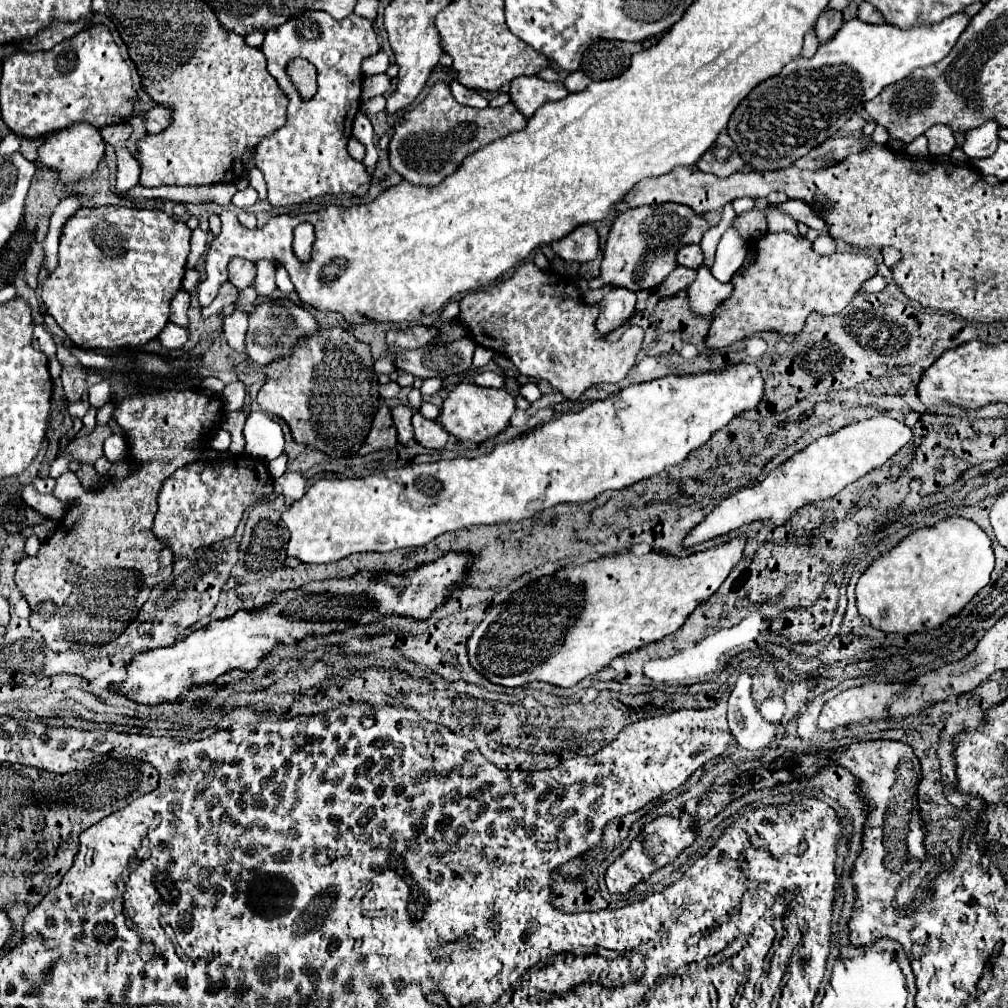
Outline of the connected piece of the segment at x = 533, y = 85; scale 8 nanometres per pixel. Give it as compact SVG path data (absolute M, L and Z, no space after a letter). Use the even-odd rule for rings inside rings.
M519 76L511 82L509 88L511 102L527 116L531 118L537 108L541 108L547 102L563 100L569 90L563 86L563 82L545 82L537 76Z

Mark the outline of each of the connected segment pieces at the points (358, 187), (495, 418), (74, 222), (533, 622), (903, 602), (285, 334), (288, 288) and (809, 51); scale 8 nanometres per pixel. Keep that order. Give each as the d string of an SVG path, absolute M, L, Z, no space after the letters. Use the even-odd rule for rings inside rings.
M307 12L265 32L261 52L267 58L267 70L289 94L287 124L265 136L261 146L255 148L255 162L269 190L269 204L291 206L323 194L345 192L363 196L369 190L369 174L361 162L349 156L347 142L351 138L351 124L361 108L361 60L379 50L373 22L357 14L335 20L325 12ZM293 58L305 58L317 70L317 94L311 100L299 96L287 74L287 64Z
M459 382L449 392L449 396L445 398L441 412L437 416L437 424L443 426L457 440L467 440L467 442L479 444L483 440L499 434L501 430L505 430L513 410L515 410L515 400L507 390L503 390L503 388L481 388L477 384Z
M101 206L77 210L63 226L59 238L59 266L43 280L41 300L47 314L65 330L77 348L141 346L165 328L173 294L181 288L191 230L163 210L139 210L125 206Z
M737 536L721 546L681 558L659 550L651 550L643 556L619 552L589 560L585 564L565 566L551 576L541 576L519 592L513 592L507 600L495 604L487 618L475 628L467 646L471 666L487 676L493 684L501 686L525 686L527 682L541 680L571 688L585 676L609 666L615 656L627 654L649 642L657 642L679 630L689 614L725 582L733 566L737 566L737 560L741 560L745 544L747 538Z
M961 516L943 518L933 526L915 530L913 534L903 538L895 548L881 554L867 566L867 570L859 576L859 582L855 588L857 608L859 608L859 614L871 622L871 626L883 632L909 634L909 632L931 630L945 624L949 616L961 612L965 604L983 586L989 584L993 566L995 566L995 556L993 556L991 540L983 528L979 528L973 520L967 520Z
M265 298L265 300L259 300L255 304L255 310L249 314L249 330L247 330L247 336L245 336L245 352L253 362L263 366L273 358L285 356L289 352L289 348L301 336L309 336L317 328L319 328L317 320L303 306L297 306L289 298L281 298L281 300Z
M281 262L277 264L277 288L281 292L293 292L293 284L291 284L289 274L287 274L287 270L285 270L285 266Z
M811 28L811 30L805 34L805 44L803 44L801 56L809 58L809 56L813 56L813 54L817 52L817 48L819 48L819 40L817 40L817 34L815 34L815 28Z

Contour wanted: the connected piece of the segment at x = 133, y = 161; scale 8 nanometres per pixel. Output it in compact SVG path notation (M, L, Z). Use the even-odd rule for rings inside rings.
M121 144L117 150L117 194L125 194L131 186L139 182L139 162L135 156L129 154L129 150Z

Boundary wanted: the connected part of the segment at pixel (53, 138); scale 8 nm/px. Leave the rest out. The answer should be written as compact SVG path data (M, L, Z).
M73 124L67 130L55 132L51 136L47 136L43 140L43 144L37 148L37 160L51 168L57 174L57 182L67 186L67 184L77 184L83 182L87 178L93 176L93 172L97 170L97 164L103 160L105 156L105 142L99 134L97 128L93 128L91 124Z

